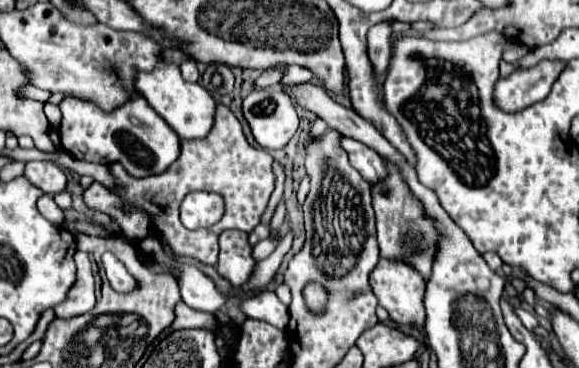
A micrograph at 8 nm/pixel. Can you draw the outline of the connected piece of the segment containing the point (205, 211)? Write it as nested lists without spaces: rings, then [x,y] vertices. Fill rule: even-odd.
[[[193,191],[181,203],[181,221],[187,229],[215,225],[223,217],[223,199],[209,191]]]

